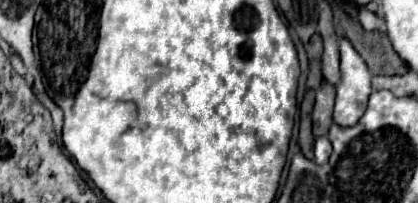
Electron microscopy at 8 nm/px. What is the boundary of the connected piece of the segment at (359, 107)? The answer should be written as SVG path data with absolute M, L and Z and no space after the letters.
M348 39L340 41L340 69L342 79L336 85L334 123L340 127L354 127L366 111L372 93L372 75Z

